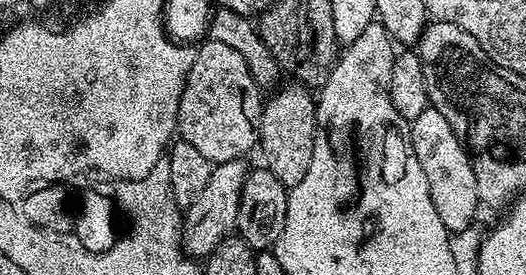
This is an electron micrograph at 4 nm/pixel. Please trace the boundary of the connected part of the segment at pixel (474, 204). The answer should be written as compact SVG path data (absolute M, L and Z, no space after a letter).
M428 107L419 113L409 125L411 141L415 149L415 157L419 157L419 165L423 165L423 174L427 176L427 189L431 189L431 201L435 201L435 210L443 225L451 233L467 229L477 216L479 200L475 185L475 169L469 152L461 144L461 139L451 129L447 117L439 113L439 109Z

